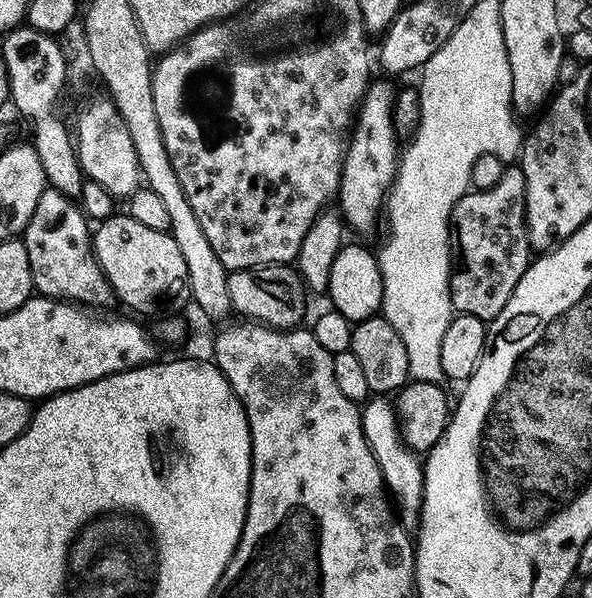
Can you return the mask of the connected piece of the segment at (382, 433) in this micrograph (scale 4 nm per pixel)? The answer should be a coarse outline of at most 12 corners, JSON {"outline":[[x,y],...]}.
{"outline":[[393,403],[363,405],[364,436],[403,519],[424,497],[421,457],[400,438]]}

